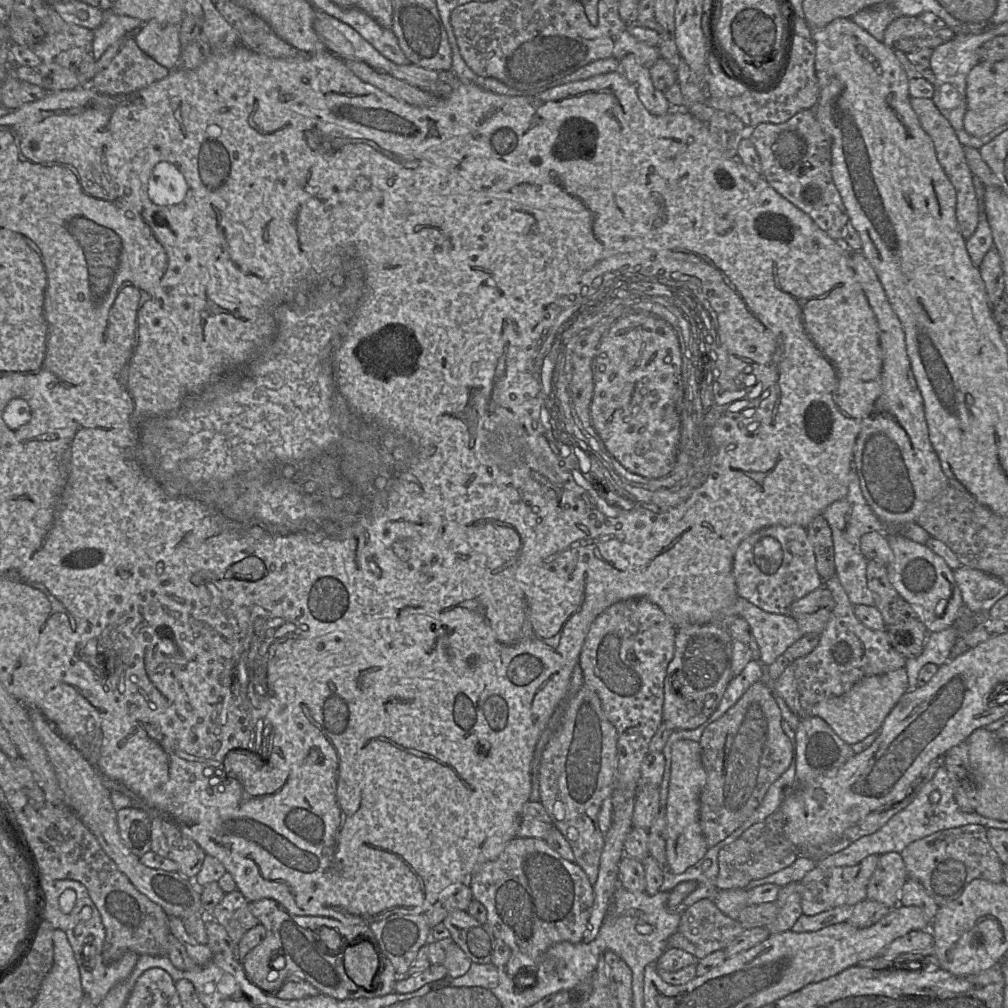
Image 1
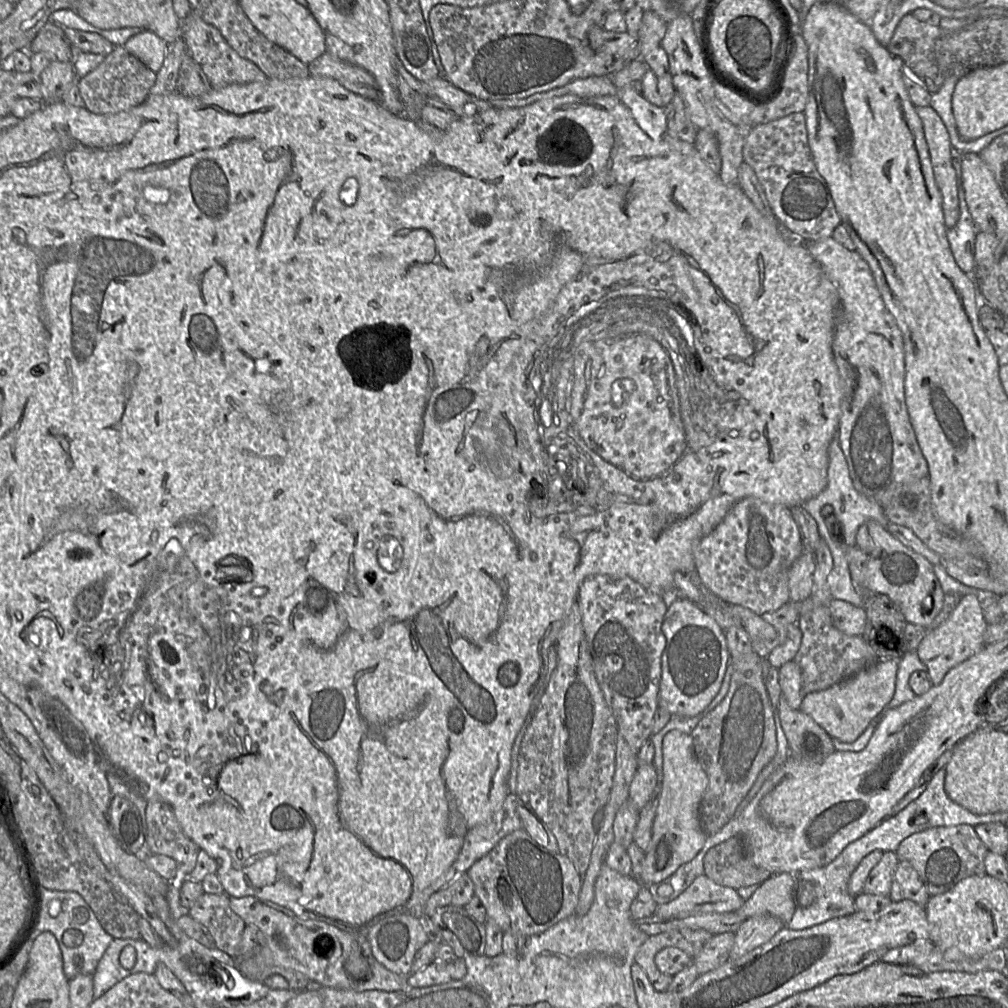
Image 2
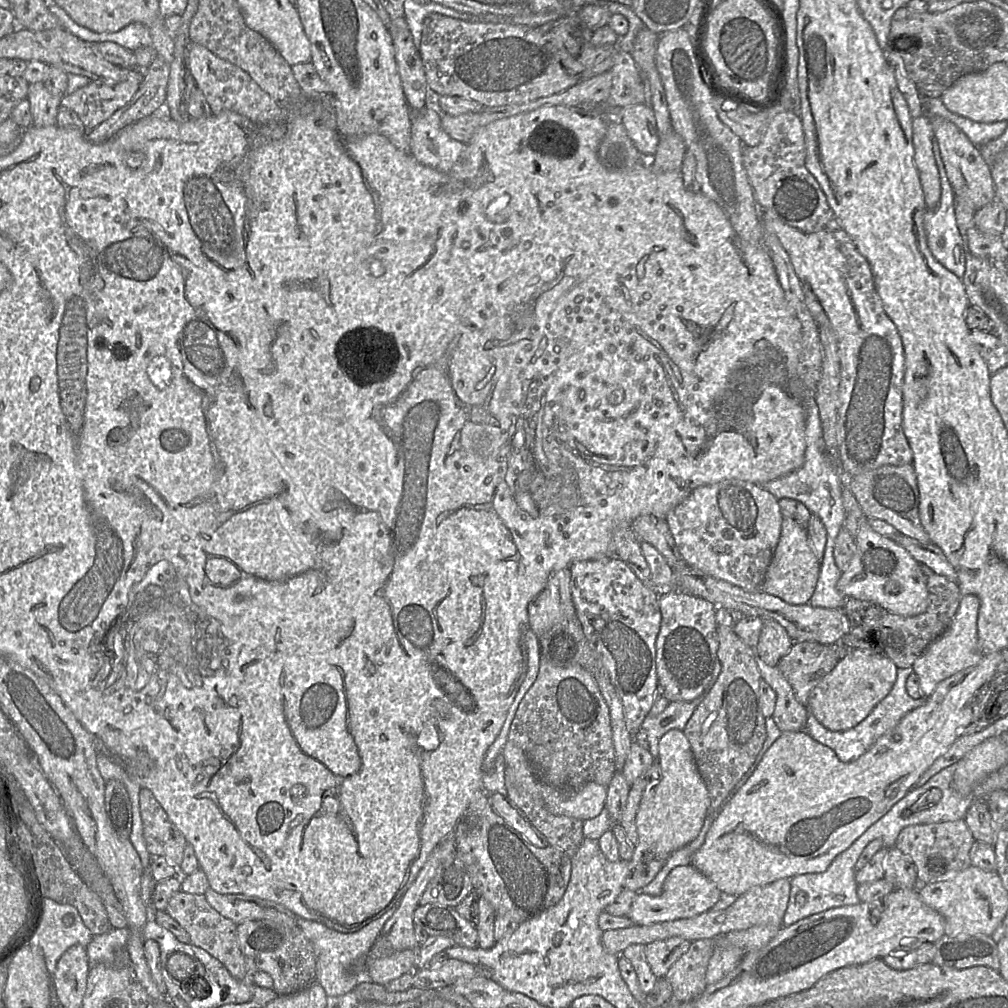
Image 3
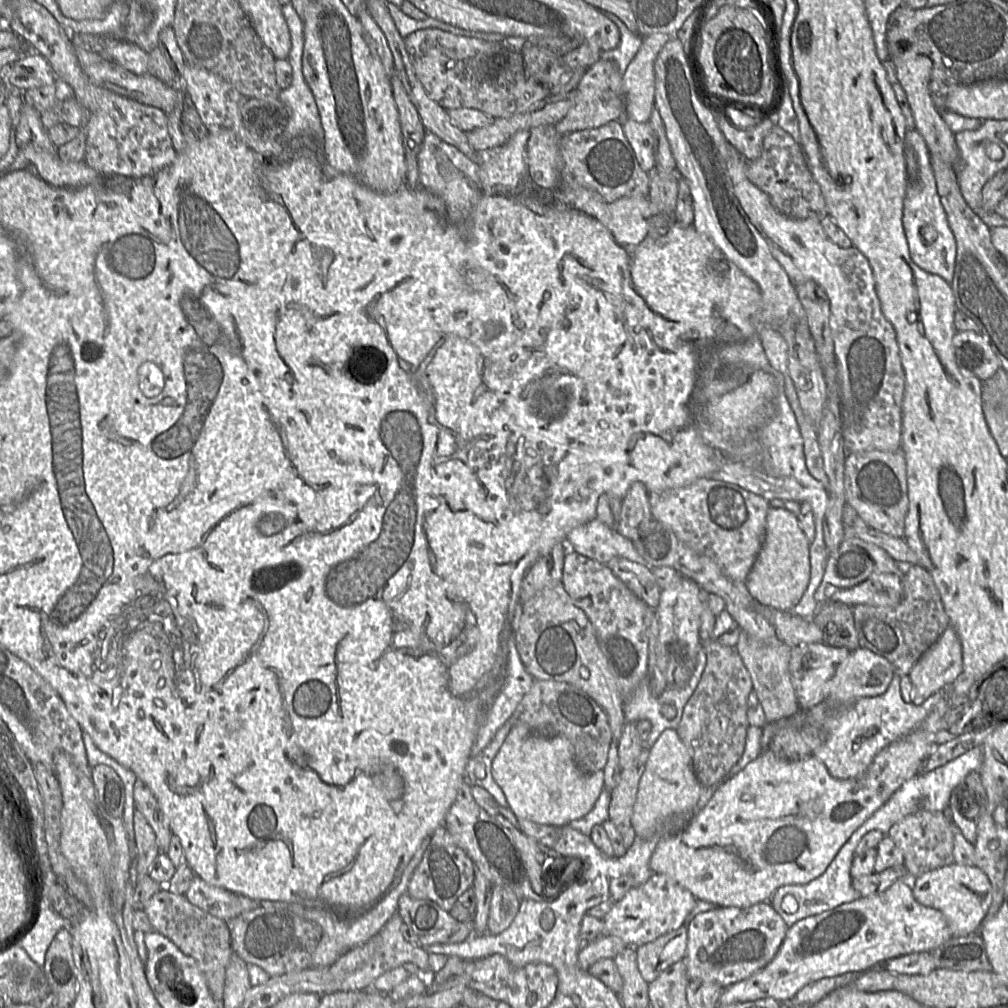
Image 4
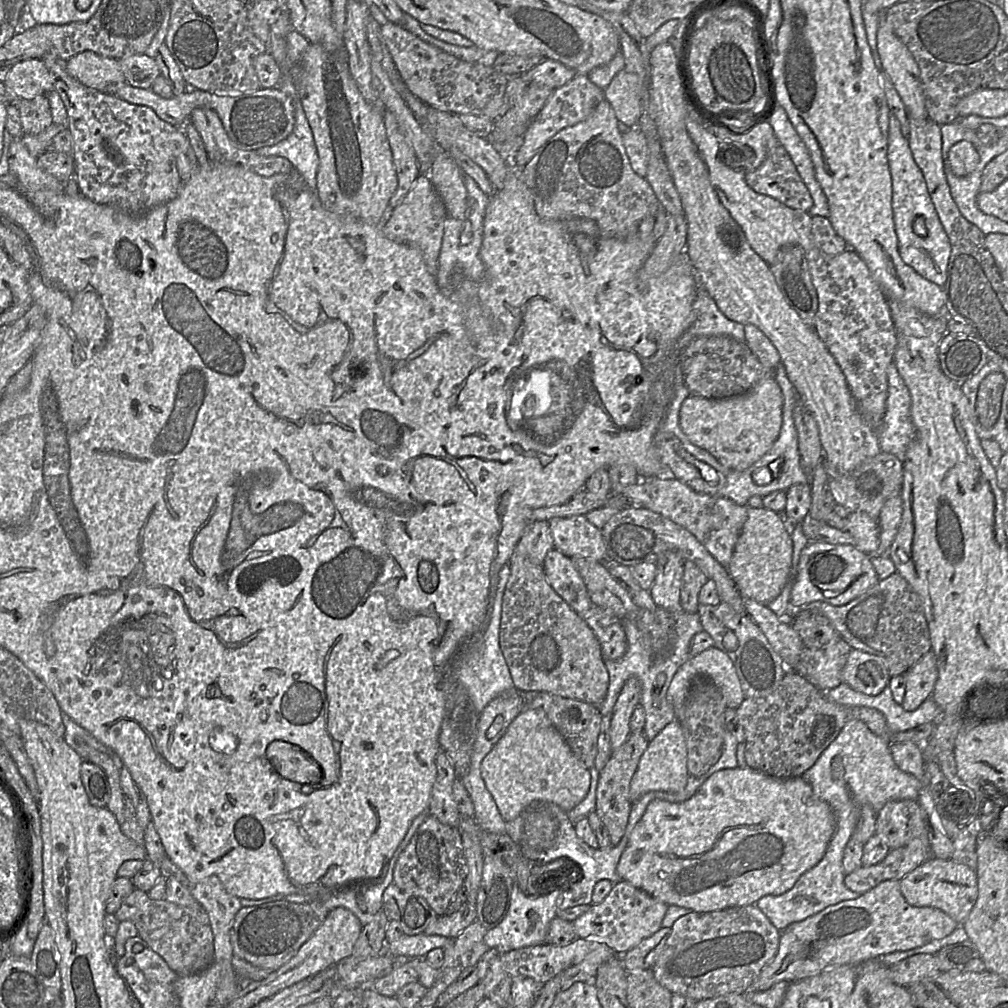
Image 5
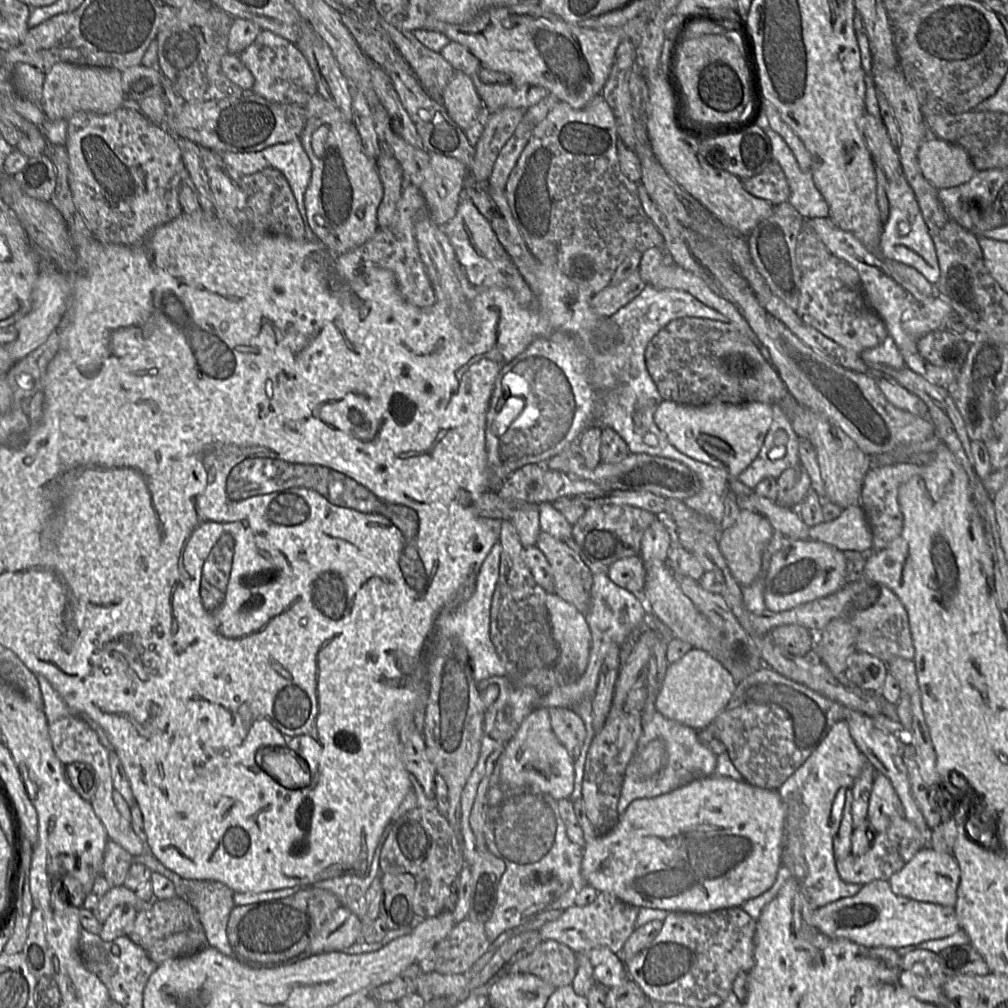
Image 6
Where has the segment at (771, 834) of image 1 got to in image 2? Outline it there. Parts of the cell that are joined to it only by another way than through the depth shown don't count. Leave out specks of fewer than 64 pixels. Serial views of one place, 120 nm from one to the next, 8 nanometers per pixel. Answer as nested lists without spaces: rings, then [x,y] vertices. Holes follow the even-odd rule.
[[[740,834],[712,847],[705,855],[703,868],[705,876],[735,890],[760,885],[772,876],[753,862],[746,840]]]

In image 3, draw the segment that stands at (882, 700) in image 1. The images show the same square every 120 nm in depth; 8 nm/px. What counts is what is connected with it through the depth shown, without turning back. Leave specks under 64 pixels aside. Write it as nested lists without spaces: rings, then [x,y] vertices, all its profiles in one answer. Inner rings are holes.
[[[849,649],[835,668],[812,689],[807,709],[827,729],[845,731],[863,721],[891,691],[898,667],[884,654]]]

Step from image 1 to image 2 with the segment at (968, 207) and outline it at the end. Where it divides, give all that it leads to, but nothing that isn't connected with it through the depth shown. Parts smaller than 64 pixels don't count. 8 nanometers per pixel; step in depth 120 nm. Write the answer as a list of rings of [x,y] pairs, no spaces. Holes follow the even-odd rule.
[[[930,105],[916,107],[916,113],[923,124],[935,181],[942,194],[945,224],[948,228],[952,228],[959,220],[960,209],[950,135],[943,120]]]

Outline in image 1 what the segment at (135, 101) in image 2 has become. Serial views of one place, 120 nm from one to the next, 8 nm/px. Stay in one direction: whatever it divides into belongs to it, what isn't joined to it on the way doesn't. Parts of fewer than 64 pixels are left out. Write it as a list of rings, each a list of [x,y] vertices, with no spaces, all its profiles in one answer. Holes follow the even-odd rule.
[[[128,37],[110,64],[91,79],[89,86],[106,95],[130,94],[162,80],[169,71],[144,53],[133,37]]]

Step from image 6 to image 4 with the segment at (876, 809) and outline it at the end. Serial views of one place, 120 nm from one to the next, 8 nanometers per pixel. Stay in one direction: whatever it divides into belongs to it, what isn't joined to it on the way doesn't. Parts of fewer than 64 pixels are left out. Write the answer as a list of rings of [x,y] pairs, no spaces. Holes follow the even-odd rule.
[[[920,810],[907,815],[895,823],[887,833],[892,838],[903,855],[906,857],[906,865],[914,878],[954,863],[954,833],[949,816],[941,812]]]

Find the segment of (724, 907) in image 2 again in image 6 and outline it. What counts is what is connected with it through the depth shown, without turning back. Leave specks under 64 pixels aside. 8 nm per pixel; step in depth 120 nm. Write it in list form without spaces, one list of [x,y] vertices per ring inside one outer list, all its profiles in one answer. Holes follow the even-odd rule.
[[[598,892],[596,899],[584,906],[572,906],[564,910],[562,915],[545,923],[539,933],[543,940],[554,940],[568,946],[576,954],[606,946],[614,953],[620,953],[625,942],[636,928],[636,919],[640,907],[628,904],[617,896]]]

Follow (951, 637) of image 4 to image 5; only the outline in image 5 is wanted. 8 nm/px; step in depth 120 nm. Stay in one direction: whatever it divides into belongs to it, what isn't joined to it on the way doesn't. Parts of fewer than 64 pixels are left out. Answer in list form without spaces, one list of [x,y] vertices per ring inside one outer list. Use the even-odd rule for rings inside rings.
[[[930,650],[915,663],[905,674],[906,692],[902,707],[907,711],[917,709],[927,698],[931,697],[937,678],[937,659]]]

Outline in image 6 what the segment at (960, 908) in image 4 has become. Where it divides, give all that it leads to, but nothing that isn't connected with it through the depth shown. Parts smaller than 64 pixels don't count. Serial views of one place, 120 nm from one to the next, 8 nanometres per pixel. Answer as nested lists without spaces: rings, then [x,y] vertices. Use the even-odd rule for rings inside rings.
[[[925,846],[901,870],[894,873],[888,882],[892,892],[897,895],[921,902],[954,907],[960,878],[960,867],[952,854]]]

